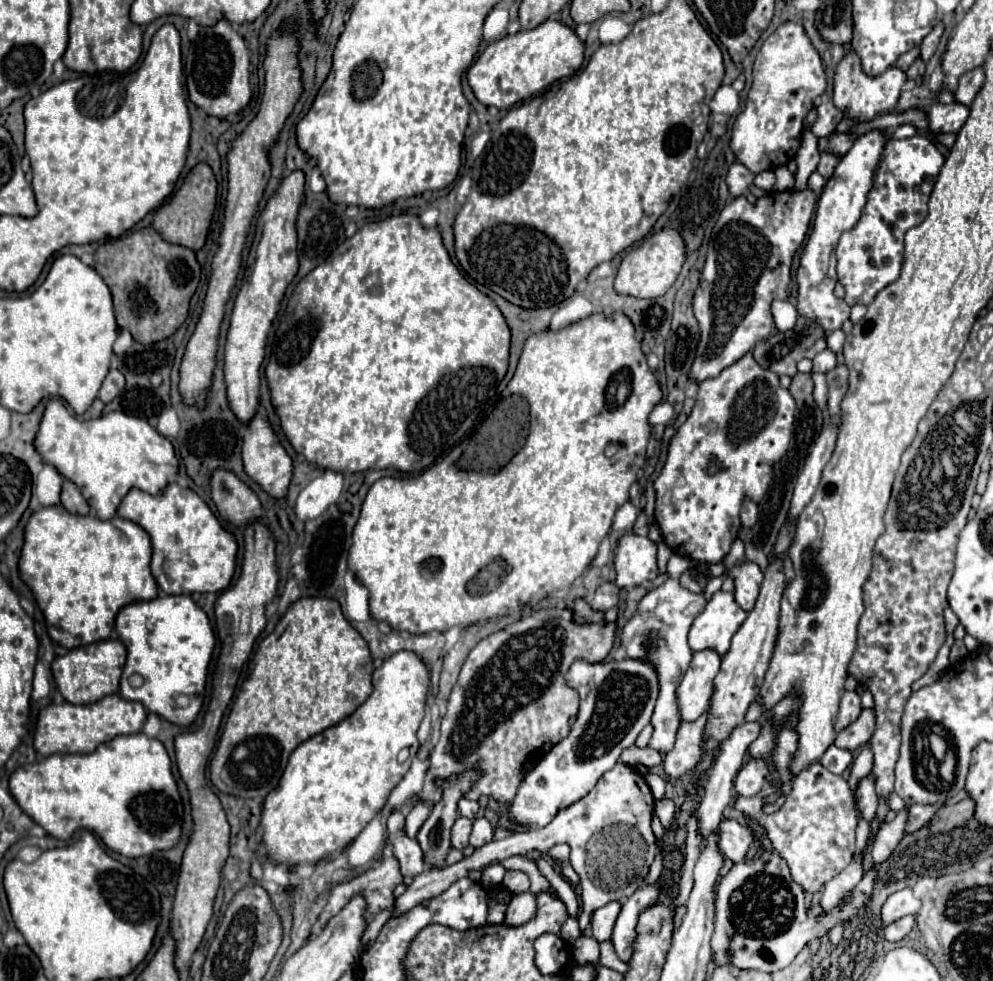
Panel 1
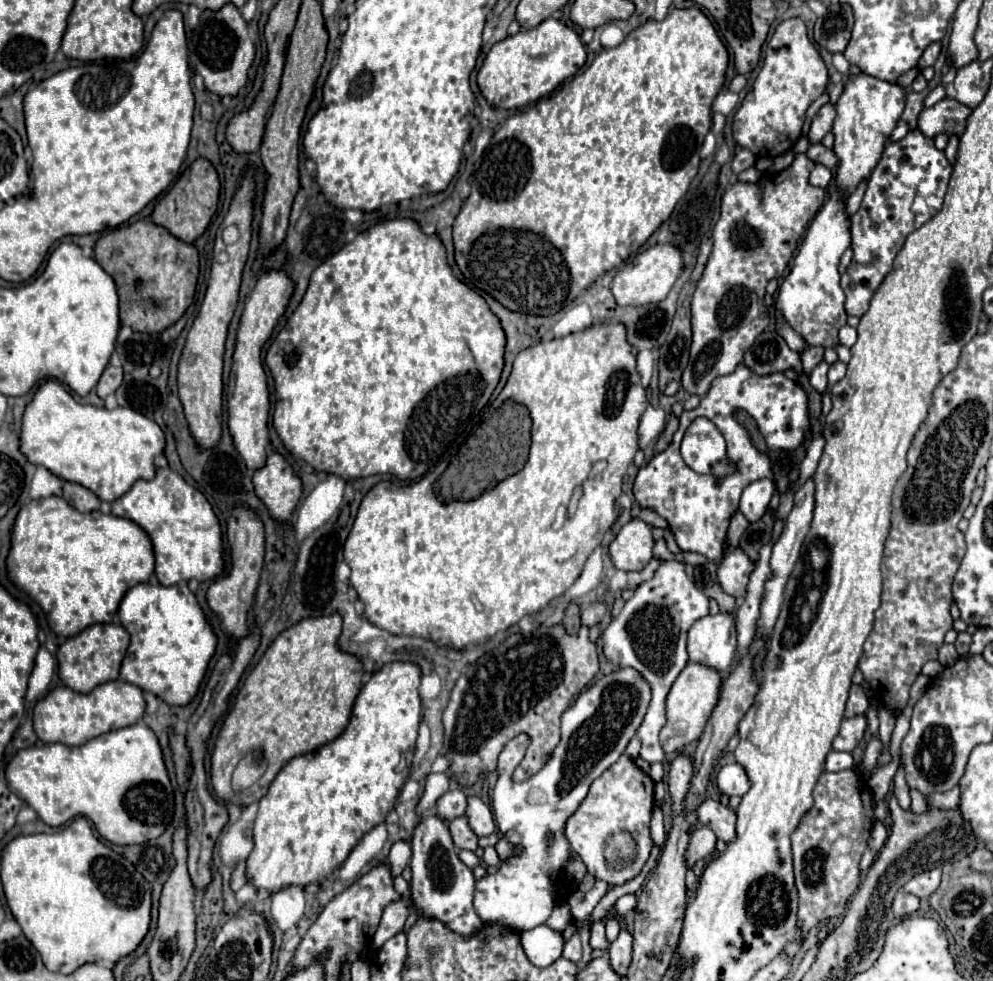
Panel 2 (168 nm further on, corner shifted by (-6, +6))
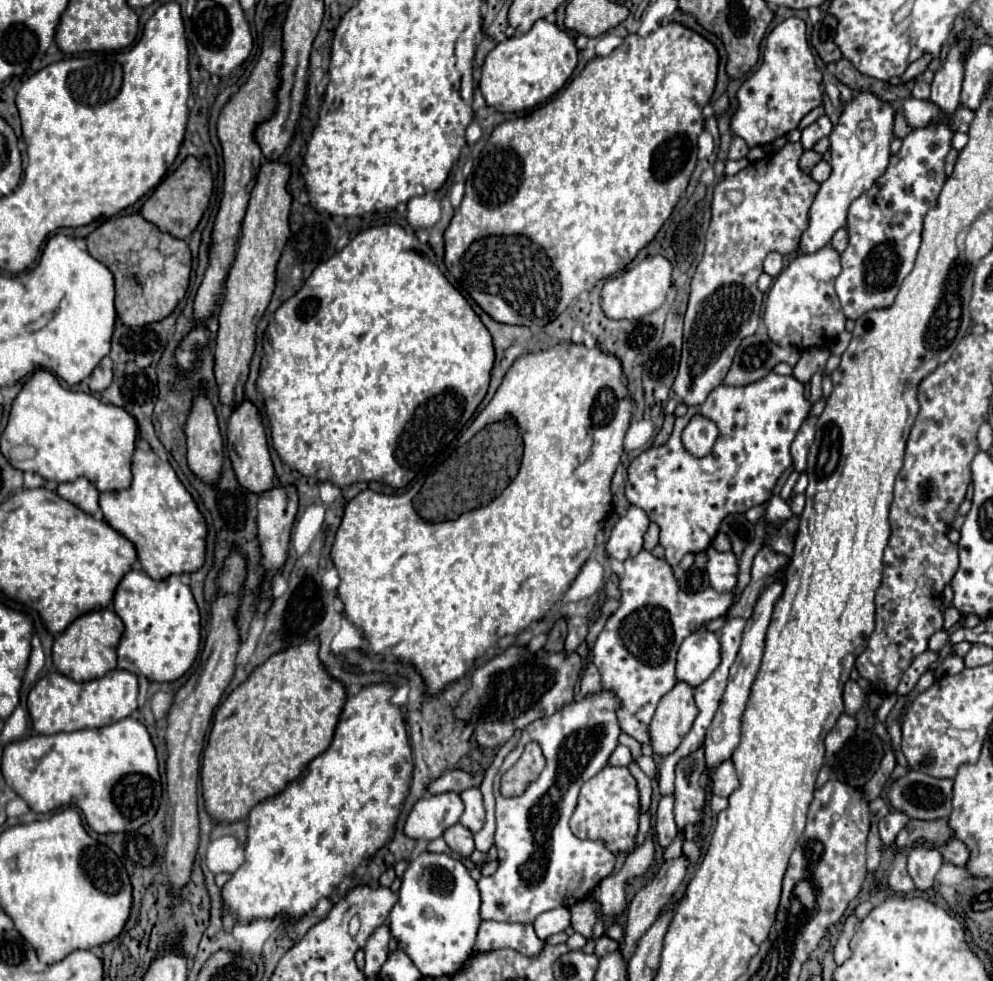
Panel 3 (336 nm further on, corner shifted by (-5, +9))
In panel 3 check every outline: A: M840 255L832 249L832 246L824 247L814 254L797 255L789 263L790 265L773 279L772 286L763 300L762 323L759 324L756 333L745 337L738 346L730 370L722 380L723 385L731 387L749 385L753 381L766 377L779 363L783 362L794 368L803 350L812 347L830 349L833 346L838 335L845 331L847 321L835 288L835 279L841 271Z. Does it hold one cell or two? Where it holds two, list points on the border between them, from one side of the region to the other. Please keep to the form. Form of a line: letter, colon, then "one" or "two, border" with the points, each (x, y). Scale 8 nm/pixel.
A: two, border (762, 322), (767, 336), (772, 341), (780, 346), (789, 345), (800, 351)

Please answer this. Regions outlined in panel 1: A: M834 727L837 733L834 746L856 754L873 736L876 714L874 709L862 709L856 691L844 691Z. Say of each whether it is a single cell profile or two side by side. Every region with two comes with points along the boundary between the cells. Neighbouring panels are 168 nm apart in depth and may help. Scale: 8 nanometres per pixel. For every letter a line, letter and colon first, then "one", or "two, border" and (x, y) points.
A: two, border (862, 709), (849, 725), (837, 733)

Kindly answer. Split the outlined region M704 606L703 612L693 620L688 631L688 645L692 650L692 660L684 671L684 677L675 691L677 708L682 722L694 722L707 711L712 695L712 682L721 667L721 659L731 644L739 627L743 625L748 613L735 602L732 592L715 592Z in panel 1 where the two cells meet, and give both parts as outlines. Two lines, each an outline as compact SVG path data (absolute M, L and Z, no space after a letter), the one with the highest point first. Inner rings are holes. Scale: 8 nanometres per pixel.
M719 591L712 596L703 612L691 623L688 645L692 653L711 650L723 657L748 613L735 602L732 592Z
M711 650L692 653L692 660L675 691L682 722L694 722L707 711L712 695L712 682L721 667L722 657Z

